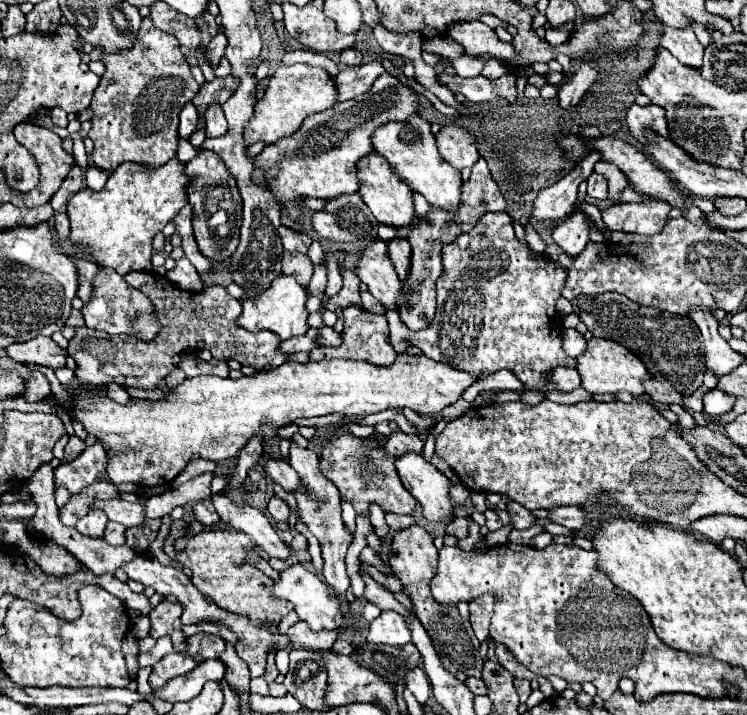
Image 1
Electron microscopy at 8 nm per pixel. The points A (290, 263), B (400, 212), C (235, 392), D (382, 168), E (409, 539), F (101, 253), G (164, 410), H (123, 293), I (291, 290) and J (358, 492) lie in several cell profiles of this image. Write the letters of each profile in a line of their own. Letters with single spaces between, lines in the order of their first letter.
A
B D
C G
E
F
H
I
J

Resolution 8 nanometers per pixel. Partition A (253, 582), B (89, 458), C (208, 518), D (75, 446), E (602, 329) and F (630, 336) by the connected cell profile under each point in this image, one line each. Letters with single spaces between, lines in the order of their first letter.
A
B
C
D
E F

